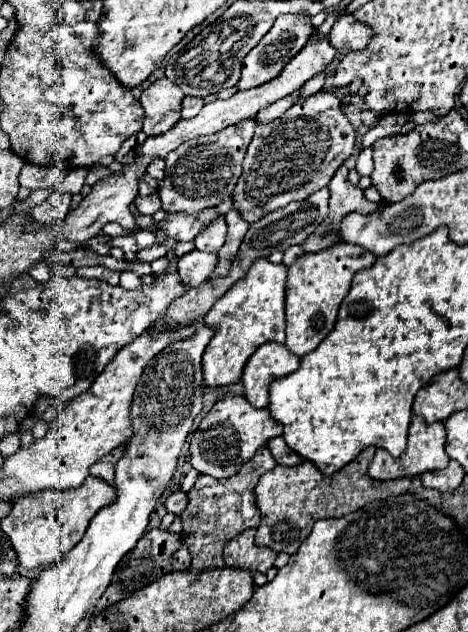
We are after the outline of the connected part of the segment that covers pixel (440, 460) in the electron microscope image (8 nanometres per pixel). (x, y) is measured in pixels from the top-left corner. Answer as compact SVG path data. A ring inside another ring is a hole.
M412 415L410 421L410 431L408 431L408 449L400 455L400 457L392 457L388 451L380 451L376 449L376 455L368 467L368 473L372 479L380 479L380 481L388 481L388 479L400 479L400 477L414 477L414 475L422 475L426 471L440 471L448 465L448 455L444 453L444 443L446 443L446 431L444 431L444 423L434 423L434 425L426 425L426 421L422 421L422 417Z

